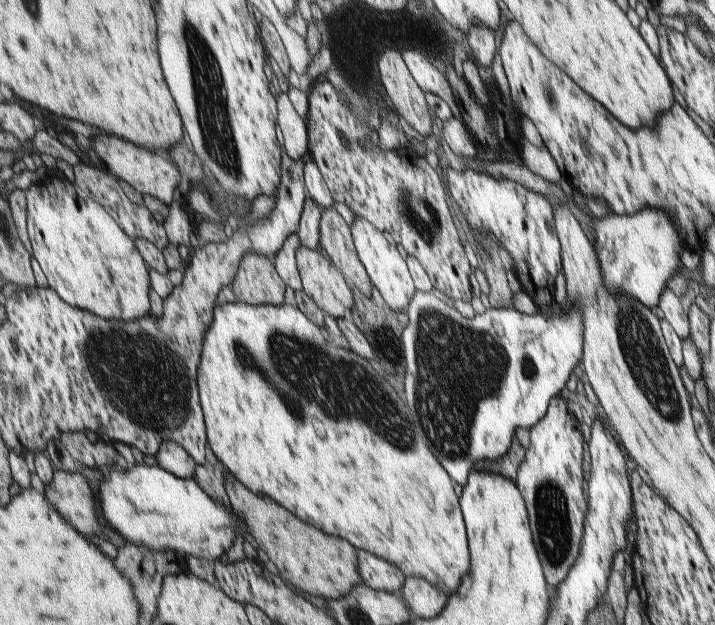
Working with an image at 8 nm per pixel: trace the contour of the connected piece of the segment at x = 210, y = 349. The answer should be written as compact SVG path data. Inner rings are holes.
M236 300L234 303L216 306L216 320L210 326L206 340L204 340L204 354L200 364L200 391L206 419L208 420L208 434L213 452L217 458L226 466L227 470L233 472L240 482L244 482L250 490L256 494L268 494L276 498L276 502L288 506L294 514L300 514L306 522L312 522L312 526L320 526L320 530L328 530L328 534L340 534L340 538L348 538L352 546L364 548L366 552L372 550L372 554L391 562L403 571L405 578L424 578L444 590L446 598L450 598L462 578L470 572L471 550L468 543L467 524L463 516L463 507L460 506L460 498L463 497L462 487L458 482L452 480L452 476L436 460L432 454L430 440L422 428L422 418L408 410L406 402L400 400L400 396L390 388L386 378L374 370L374 366L360 358L358 354L350 350L342 350L334 346L326 336L325 327L320 328L312 324L304 311L296 306L284 304L284 306L252 306L246 302ZM312 340L322 340L322 348L312 344ZM356 418L364 420L364 426L356 426Z

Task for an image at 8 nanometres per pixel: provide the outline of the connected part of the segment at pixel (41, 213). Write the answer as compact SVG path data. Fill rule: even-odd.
M58 178L58 188L54 186L32 186L28 192L30 204L29 230L32 252L44 270L50 286L62 295L72 306L90 310L106 320L142 320L153 312L151 294L153 280L151 269L140 252L138 242L124 230L111 211L96 202L76 182Z

